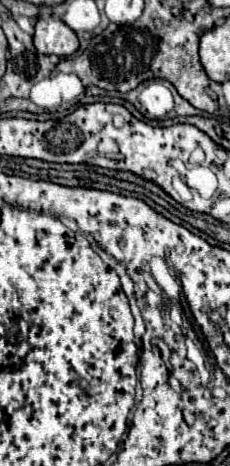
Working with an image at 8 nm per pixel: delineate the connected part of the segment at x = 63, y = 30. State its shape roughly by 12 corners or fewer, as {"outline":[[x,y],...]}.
{"outline":[[54,16],[38,18],[40,54],[72,56],[76,34]]}

